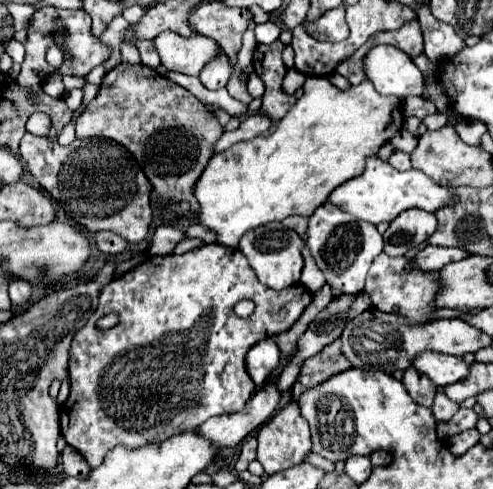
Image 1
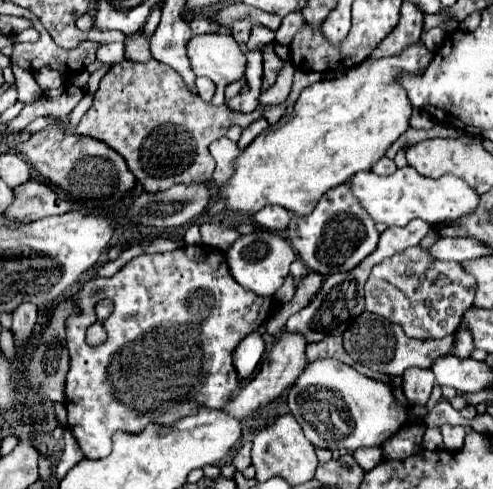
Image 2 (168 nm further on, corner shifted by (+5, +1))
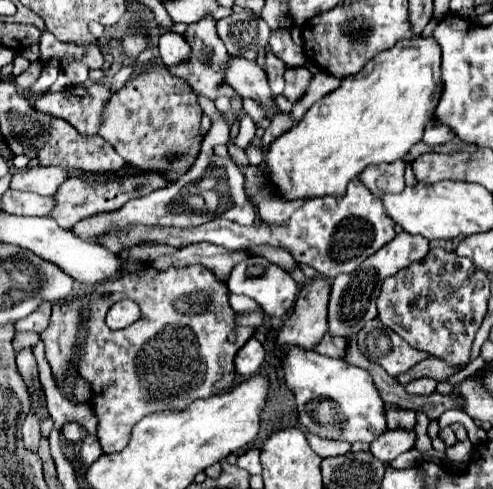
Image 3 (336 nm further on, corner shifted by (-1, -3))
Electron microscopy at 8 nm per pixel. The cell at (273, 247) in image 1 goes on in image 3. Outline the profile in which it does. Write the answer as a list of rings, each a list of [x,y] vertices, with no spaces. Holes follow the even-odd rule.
[[[252,256],[252,258],[240,262],[232,270],[226,286],[232,294],[244,294],[244,296],[252,298],[268,316],[274,316],[274,318],[282,318],[292,308],[296,294],[298,294],[298,284],[292,280],[292,276],[288,272],[284,272],[280,266],[268,262],[264,256]]]

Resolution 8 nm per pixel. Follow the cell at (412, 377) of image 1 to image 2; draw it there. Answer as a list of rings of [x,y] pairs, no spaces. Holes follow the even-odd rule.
[[[410,368],[406,374],[402,374],[402,392],[412,406],[424,406],[430,398],[432,386],[434,386],[434,374],[430,370],[422,368]]]

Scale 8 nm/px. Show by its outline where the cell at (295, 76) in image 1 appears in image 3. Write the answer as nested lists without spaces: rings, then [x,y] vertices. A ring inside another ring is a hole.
[[[152,64],[146,72],[132,76],[124,88],[112,94],[98,134],[138,170],[158,170],[170,182],[188,172],[200,152],[202,110],[190,86],[174,78],[166,66]]]

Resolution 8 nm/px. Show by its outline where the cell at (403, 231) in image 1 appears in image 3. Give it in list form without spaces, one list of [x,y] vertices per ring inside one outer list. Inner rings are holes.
[[[408,232],[396,234],[388,246],[380,248],[372,258],[366,258],[360,268],[356,268],[352,274],[340,274],[332,282],[332,296],[328,306],[328,332],[334,336],[352,338],[364,328],[364,324],[372,318],[376,318],[376,298],[380,294],[380,284],[384,278],[400,272],[402,268],[408,268],[412,262],[422,260],[428,254],[428,240],[420,236],[412,236]]]

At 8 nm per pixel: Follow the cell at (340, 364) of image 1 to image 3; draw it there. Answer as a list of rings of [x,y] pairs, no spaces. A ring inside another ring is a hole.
[[[324,334],[324,338],[314,346],[314,350],[318,354],[324,354],[324,356],[334,356],[334,358],[340,358],[344,352],[346,352],[346,344],[348,344],[348,338],[340,338],[340,336],[332,336],[332,334]]]

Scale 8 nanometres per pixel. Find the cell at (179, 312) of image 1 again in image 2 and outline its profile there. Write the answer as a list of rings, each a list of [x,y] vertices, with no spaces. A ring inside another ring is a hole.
[[[204,244],[182,246],[172,252],[144,254],[128,262],[112,278],[92,278],[76,294],[82,312],[66,320],[66,344],[70,352],[70,370],[66,376],[68,430],[76,438],[86,458],[98,460],[110,454],[112,434],[118,430],[138,432],[150,422],[174,424],[182,416],[196,414],[204,408],[224,408],[240,386],[232,354],[240,340],[266,324],[282,306],[274,298],[262,298],[234,282],[226,266],[226,254]],[[110,298],[114,312],[104,320],[108,340],[100,346],[86,344],[86,328],[96,322],[94,306],[98,300]]]

